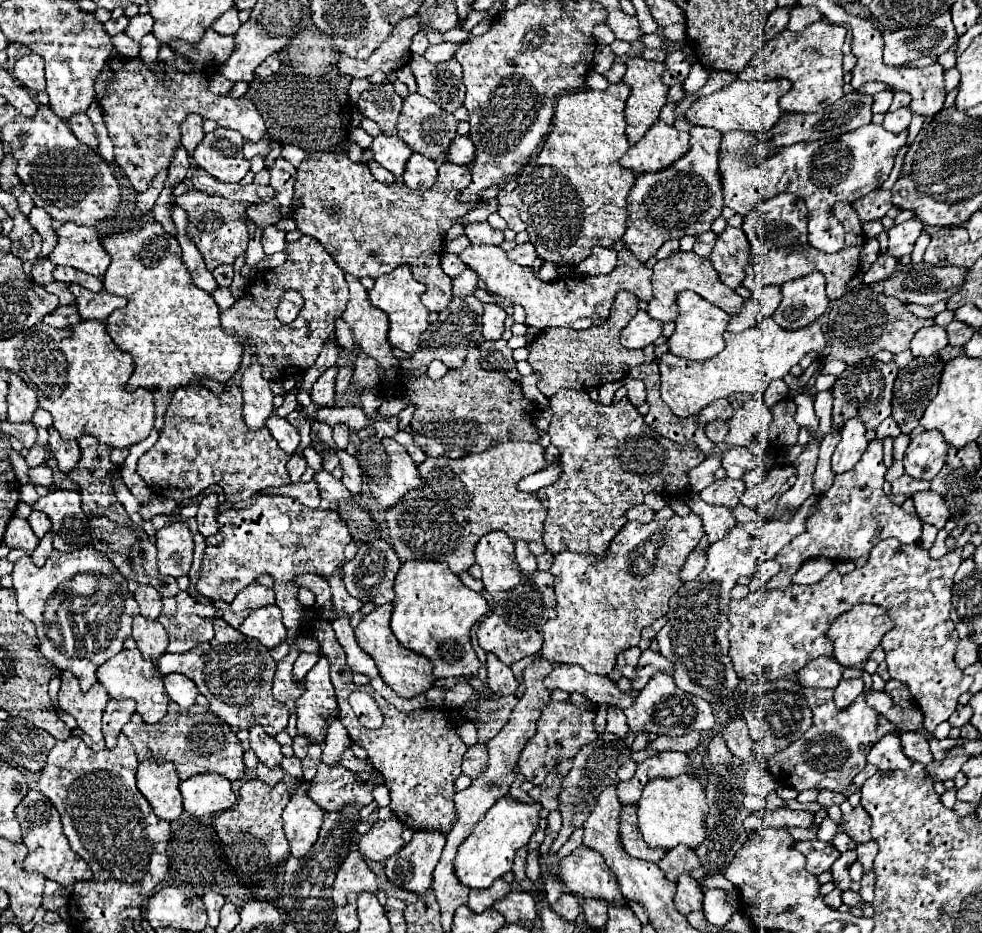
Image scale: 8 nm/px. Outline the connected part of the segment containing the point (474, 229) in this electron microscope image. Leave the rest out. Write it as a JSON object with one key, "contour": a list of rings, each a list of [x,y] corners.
{"contour":[[[480,222],[480,224],[470,224],[466,226],[466,236],[470,238],[472,244],[494,244],[500,246],[504,240],[504,234],[496,228],[492,228],[488,222]]]}

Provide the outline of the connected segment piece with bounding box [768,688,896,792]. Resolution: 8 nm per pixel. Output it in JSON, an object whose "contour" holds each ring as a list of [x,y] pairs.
{"contour":[[[810,688],[806,690],[806,702],[816,718],[824,718],[824,724],[814,724],[812,734],[800,736],[786,750],[778,752],[768,762],[768,770],[778,784],[790,786],[798,792],[822,788],[842,792],[852,784],[852,778],[866,766],[866,756],[872,744],[876,744],[884,734],[894,732],[896,726],[888,718],[872,710],[862,696],[858,696],[858,700],[854,700],[848,708],[836,708],[832,700],[832,690]]]}

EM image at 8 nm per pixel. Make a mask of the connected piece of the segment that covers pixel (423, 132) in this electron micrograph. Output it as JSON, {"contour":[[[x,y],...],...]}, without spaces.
{"contour":[[[414,92],[414,94],[408,94],[404,98],[404,106],[402,106],[402,112],[398,116],[398,136],[414,150],[414,152],[420,152],[432,160],[440,160],[444,162],[444,154],[452,142],[452,138],[456,136],[456,124],[458,120],[442,110],[440,106],[436,106],[434,102],[430,102],[428,98],[424,98],[422,94]]]}

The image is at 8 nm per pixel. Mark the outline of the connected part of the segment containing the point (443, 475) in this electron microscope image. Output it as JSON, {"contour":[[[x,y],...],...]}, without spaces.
{"contour":[[[502,442],[486,452],[458,460],[450,460],[448,456],[424,460],[418,466],[424,486],[406,492],[394,508],[386,510],[386,524],[396,556],[400,562],[446,562],[454,574],[460,574],[474,564],[476,542],[492,530],[504,530],[512,540],[528,542],[534,554],[546,552],[542,544],[546,508],[534,494],[524,494],[516,488],[520,478],[542,468],[546,468],[544,448],[538,442]]]}

